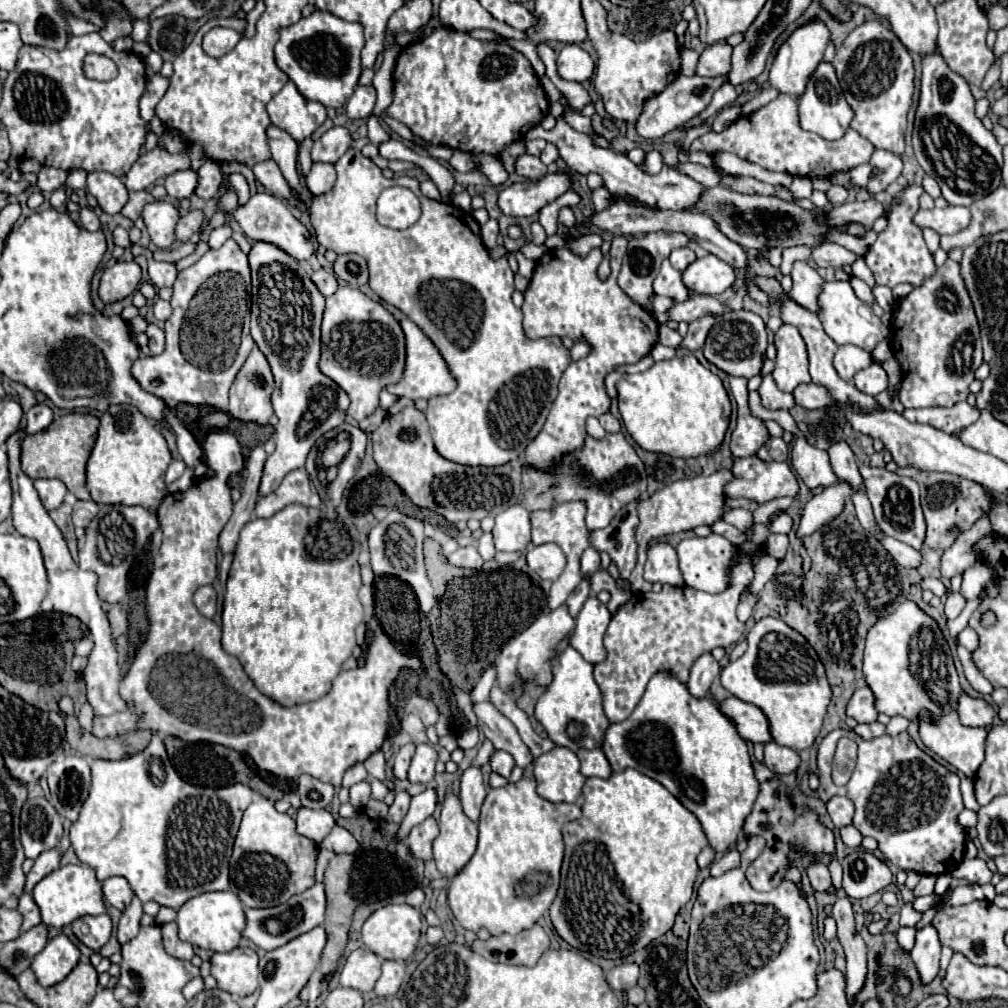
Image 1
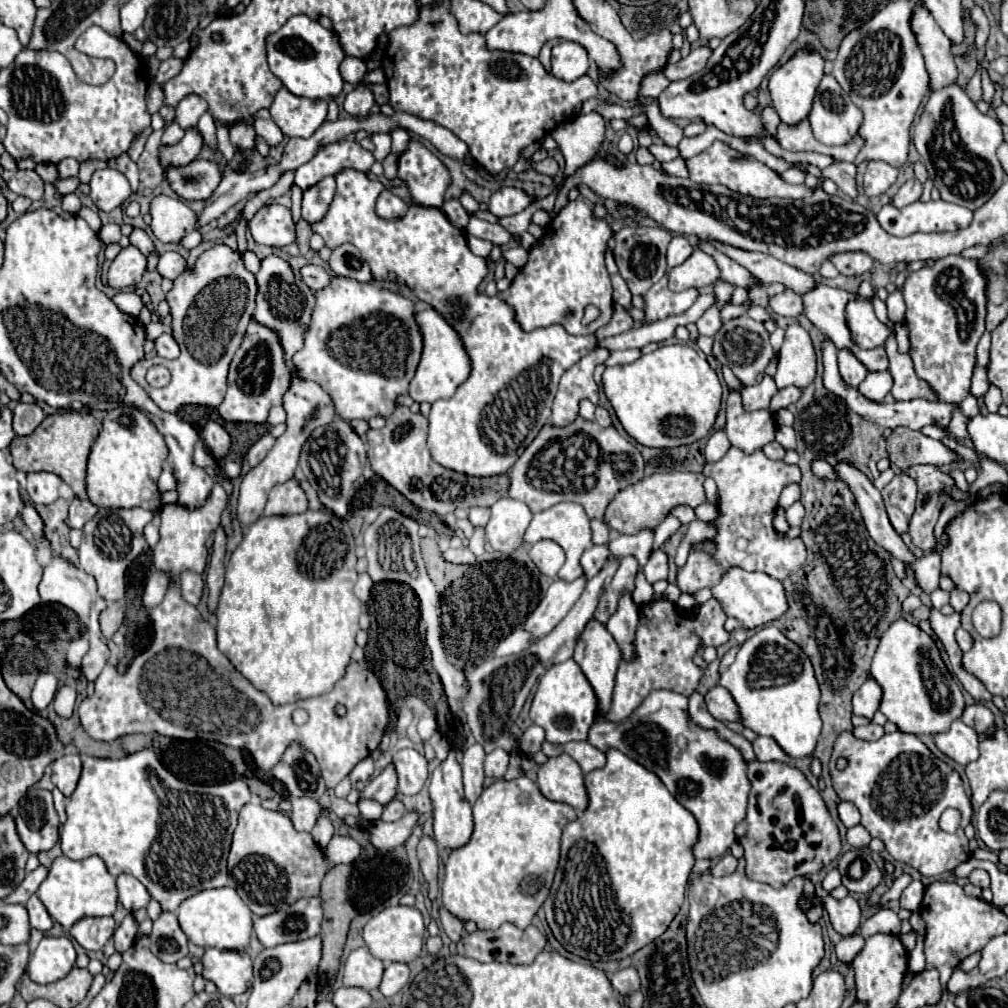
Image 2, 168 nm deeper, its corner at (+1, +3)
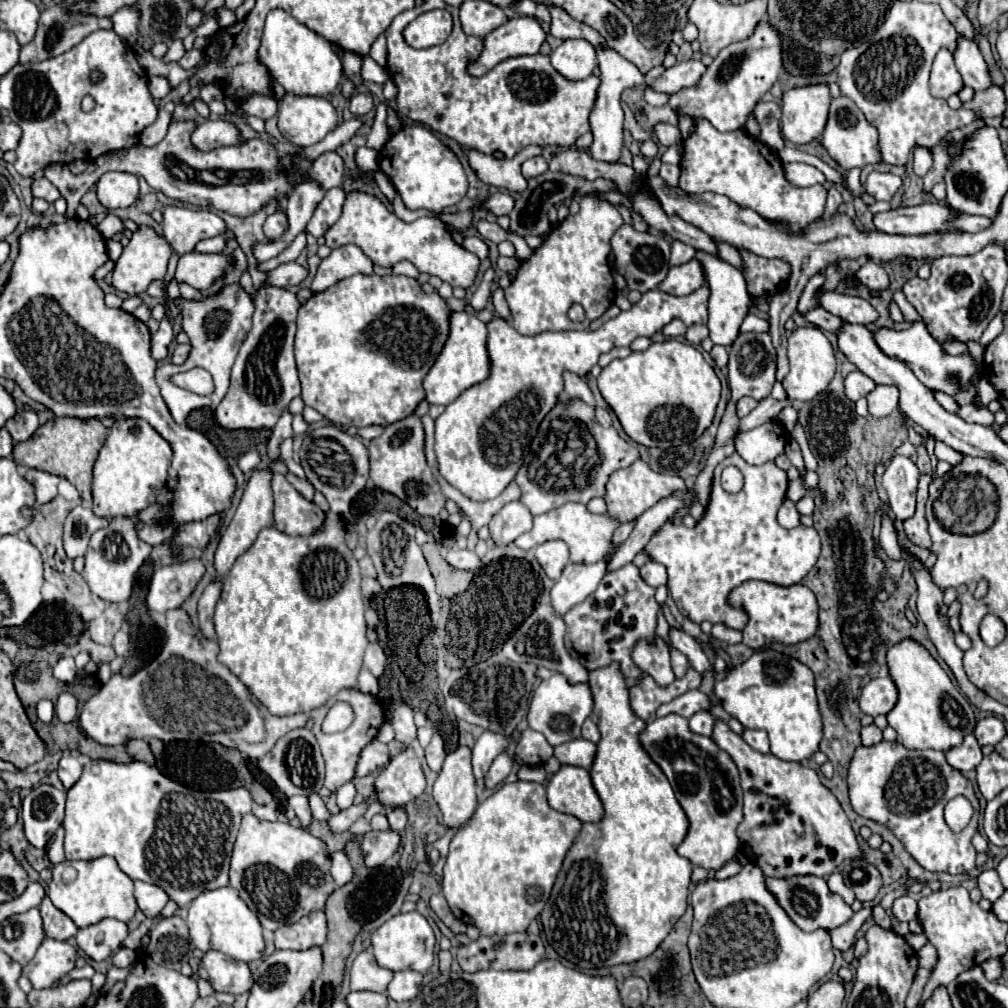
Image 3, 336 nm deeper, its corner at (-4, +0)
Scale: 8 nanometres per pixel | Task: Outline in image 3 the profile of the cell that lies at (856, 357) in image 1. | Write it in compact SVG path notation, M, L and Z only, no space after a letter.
M854 370L854 372L850 372L850 374L846 376L844 386L846 386L846 396L856 402L858 398L866 396L868 392L872 392L876 384L874 384L866 374L862 374L860 370Z

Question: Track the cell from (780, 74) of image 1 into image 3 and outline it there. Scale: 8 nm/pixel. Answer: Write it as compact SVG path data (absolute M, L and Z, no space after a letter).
M828 84L800 86L782 96L782 134L794 144L808 144L820 138L828 118Z

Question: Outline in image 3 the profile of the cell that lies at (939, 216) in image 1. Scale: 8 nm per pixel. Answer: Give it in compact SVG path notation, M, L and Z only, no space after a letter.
M926 202L918 206L904 206L894 208L888 212L880 212L874 216L874 226L880 232L886 234L900 234L900 236L918 236L918 234L930 234L930 232L946 232L946 230L960 230L960 232L980 232L992 224L986 216L972 216L972 214L960 214L956 210L950 210L948 206Z

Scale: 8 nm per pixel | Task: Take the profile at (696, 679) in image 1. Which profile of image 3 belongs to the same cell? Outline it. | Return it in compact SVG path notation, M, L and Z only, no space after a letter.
M696 712L690 718L690 730L702 736L712 736L716 724L716 716L712 712Z

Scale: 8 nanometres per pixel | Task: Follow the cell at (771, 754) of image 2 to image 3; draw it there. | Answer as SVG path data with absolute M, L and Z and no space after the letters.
M744 730L742 734L744 742L750 744L754 750L768 754L770 752L770 742L768 742L768 734L764 730Z

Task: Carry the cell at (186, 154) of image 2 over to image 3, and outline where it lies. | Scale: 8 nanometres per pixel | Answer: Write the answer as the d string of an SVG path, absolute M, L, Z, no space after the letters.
M206 120L198 124L196 130L192 132L192 146L202 152L220 148L220 146L230 146L230 144L236 144L238 140L240 140L240 134L236 126L226 120Z

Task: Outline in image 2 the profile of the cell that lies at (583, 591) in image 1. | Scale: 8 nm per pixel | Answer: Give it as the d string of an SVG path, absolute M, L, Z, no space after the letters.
M593 545L591 549L587 549L581 557L581 565L583 565L583 573L587 577L593 577L609 559L609 545Z

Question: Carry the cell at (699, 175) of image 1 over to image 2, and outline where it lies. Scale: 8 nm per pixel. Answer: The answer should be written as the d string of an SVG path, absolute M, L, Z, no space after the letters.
M649 145L647 147L651 151L651 155L657 159L657 161L671 161L675 157L679 157L679 151L675 147L667 147L667 145Z

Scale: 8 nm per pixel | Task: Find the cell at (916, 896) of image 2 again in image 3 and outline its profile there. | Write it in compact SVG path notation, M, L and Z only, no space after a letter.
M902 896L894 902L892 906L892 912L894 916L900 920L900 922L910 922L916 918L916 912L918 912L918 902L912 898L912 896Z

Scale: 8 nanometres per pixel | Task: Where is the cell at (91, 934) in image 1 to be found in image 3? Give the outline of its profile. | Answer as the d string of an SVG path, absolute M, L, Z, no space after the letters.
M104 918L98 924L80 928L76 934L78 946L96 962L116 952L128 934L128 926L114 918Z

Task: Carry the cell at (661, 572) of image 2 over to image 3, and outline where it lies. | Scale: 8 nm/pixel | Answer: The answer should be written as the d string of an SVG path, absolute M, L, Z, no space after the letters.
M648 562L648 564L644 564L642 568L640 568L640 574L642 574L642 578L644 578L644 582L646 584L650 584L652 588L656 588L656 586L660 586L660 584L666 584L666 568L662 566L662 564L658 564L658 562Z

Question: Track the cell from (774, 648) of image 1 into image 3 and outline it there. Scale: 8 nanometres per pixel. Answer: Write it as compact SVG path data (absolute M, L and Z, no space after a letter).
M772 648L756 650L746 662L736 666L724 680L714 684L714 694L722 702L724 710L730 716L738 718L744 728L752 728L752 730L758 728L758 730L768 732L770 750L776 758L786 760L786 762L802 762L802 760L808 760L818 750L818 744L824 736L822 734L822 716L818 710L812 670L806 664L800 664L800 660L790 658Z

